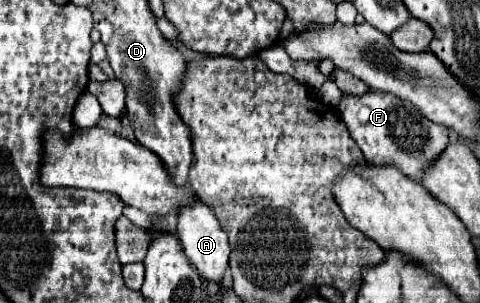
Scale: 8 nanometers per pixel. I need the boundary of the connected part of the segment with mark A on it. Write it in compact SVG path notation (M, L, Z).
M195 200L189 208L179 210L179 218L177 218L177 238L183 246L185 256L189 258L191 264L195 264L195 268L199 270L201 276L209 278L209 280L221 280L223 272L227 268L227 260L229 260L229 240L227 234L223 232L215 212L211 210L211 206L207 206L203 200Z

